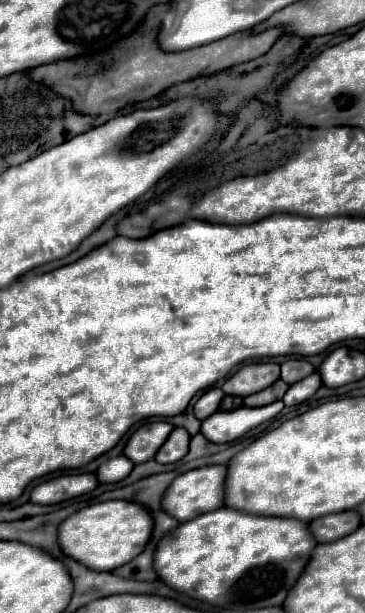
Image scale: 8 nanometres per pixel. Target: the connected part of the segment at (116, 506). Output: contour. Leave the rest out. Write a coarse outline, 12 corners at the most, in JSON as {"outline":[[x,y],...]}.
{"outline":[[105,501],[57,527],[67,557],[113,571],[145,549],[153,519]]}

